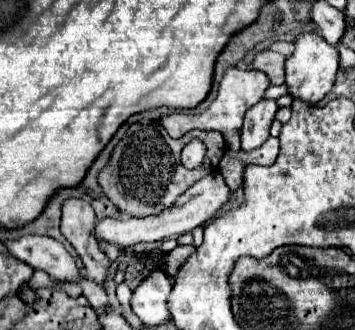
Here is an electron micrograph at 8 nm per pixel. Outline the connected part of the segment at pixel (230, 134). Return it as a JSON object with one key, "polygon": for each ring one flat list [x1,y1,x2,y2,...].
{"polygon":[[227,67,225,69,225,75,219,83,219,91,217,91,217,97,215,101,209,105,209,109,205,109,203,113,199,115,189,115,189,113,171,113,171,115,165,115,161,117,161,125,167,129,167,133,175,139,183,137,187,131,191,129,215,129,215,131,221,131,229,149,233,151,239,151,241,149,241,141,237,137,237,129,243,125,243,115,245,111,259,103,263,99,263,93,265,89,269,87,269,79,265,77,265,73,261,71,255,71,255,69,239,69,239,67]]}

